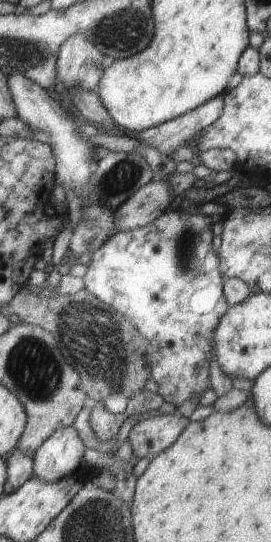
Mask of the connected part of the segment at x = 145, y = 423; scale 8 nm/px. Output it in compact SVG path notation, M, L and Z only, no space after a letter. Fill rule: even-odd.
M178 411L142 418L128 434L133 454L139 459L153 459L174 444L190 422L190 418L184 418Z

